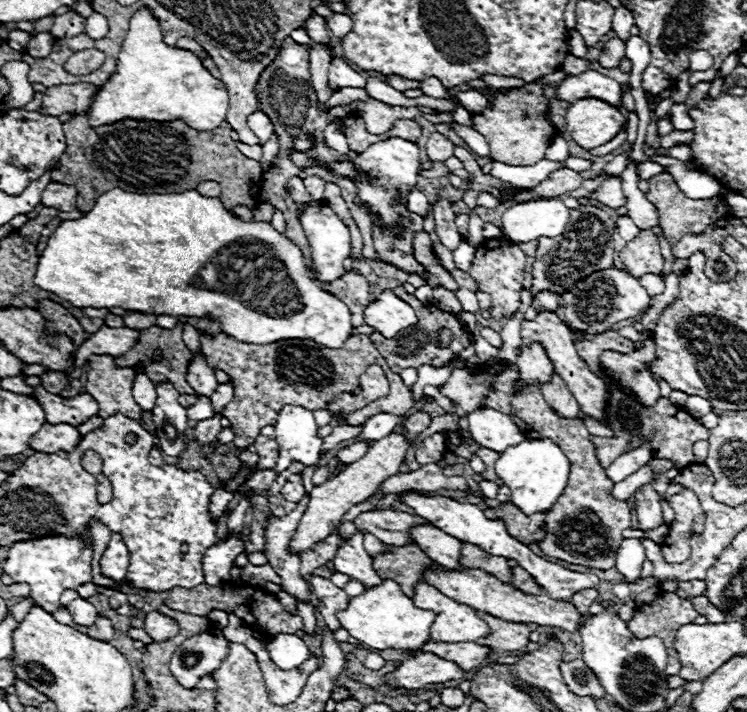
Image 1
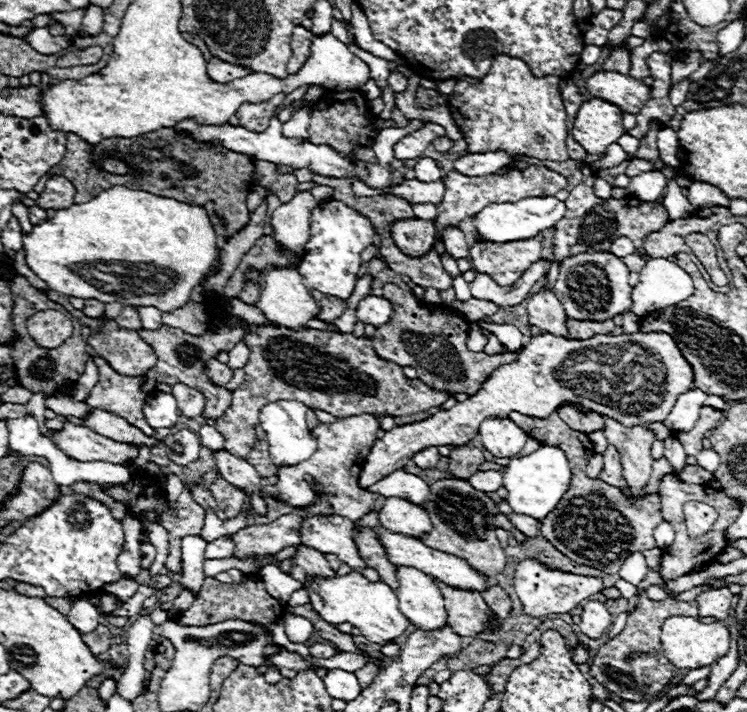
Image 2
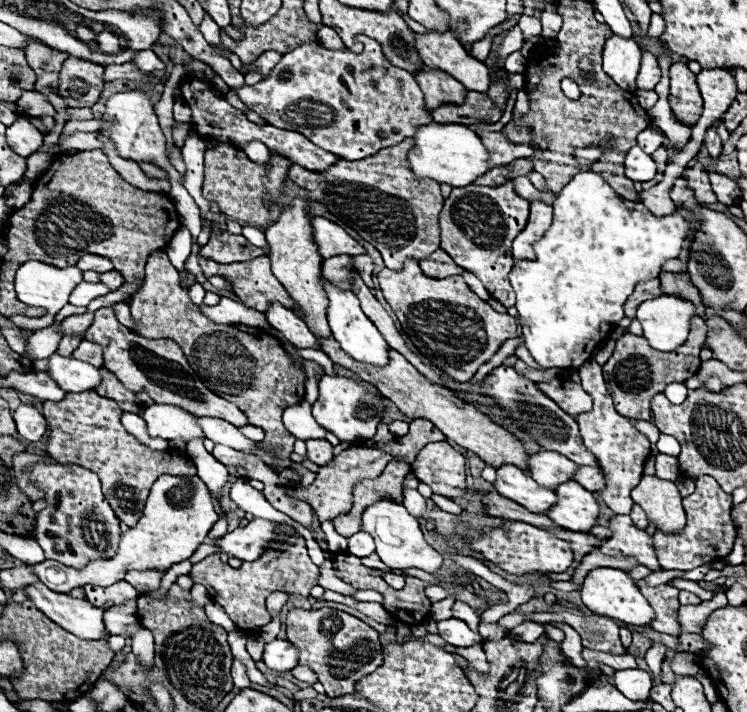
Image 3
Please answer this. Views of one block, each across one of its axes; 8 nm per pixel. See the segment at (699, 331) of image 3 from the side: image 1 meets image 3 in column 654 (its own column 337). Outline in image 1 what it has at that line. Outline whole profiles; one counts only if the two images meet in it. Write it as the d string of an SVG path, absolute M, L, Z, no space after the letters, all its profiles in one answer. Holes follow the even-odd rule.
M220 332L216 338L200 336L200 342L202 342L202 354L204 354L208 366L212 366L216 370L224 370L230 376L232 384L234 384L234 398L222 410L222 416L230 420L230 428L234 430L234 444L238 448L246 448L248 444L252 444L256 440L258 432L264 426L276 424L278 412L280 412L280 408L284 404L296 404L296 406L306 406L310 410L320 410L320 408L326 406L326 402L330 398L334 398L334 396L338 396L342 392L354 392L356 386L360 384L360 376L372 364L378 364L384 370L384 374L388 378L388 384L390 384L390 392L386 396L386 402L380 402L378 412L354 412L354 414L350 414L348 424L352 424L352 426L364 424L368 418L372 418L372 416L376 416L380 412L402 416L402 414L406 414L406 410L410 410L414 406L414 400L410 396L409 387L402 382L402 378L398 374L394 374L386 366L386 360L378 354L378 350L374 348L372 340L366 334L354 334L354 336L350 336L346 340L346 344L340 348L340 356L326 356L326 348L316 346L312 340L282 340L282 342L274 342L274 344L244 344L244 342L234 340L228 334Z

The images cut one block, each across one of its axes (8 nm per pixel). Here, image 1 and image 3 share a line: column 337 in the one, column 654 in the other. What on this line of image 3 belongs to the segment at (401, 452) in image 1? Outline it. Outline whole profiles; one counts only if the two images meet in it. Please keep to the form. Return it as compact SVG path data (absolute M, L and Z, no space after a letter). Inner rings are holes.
M642 476L640 484L632 490L632 500L646 512L650 524L660 532L674 534L684 528L686 514L682 508L682 496L674 482L656 476Z

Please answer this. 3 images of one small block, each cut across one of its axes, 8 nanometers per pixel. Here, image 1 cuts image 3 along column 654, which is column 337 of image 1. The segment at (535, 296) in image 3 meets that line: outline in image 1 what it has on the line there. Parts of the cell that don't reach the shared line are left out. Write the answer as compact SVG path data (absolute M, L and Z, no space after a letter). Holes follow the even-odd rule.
M322 202L318 204L302 204L300 206L300 222L304 228L304 234L310 242L312 248L312 262L318 270L318 280L320 282L332 282L336 278L340 278L340 274L344 274L344 266L342 262L350 256L350 232L348 226L344 226L344 222Z

